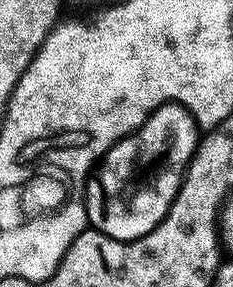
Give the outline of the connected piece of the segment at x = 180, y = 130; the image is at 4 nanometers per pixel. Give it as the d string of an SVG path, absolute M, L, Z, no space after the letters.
M166 103L158 107L143 122L133 135L127 135L115 143L101 160L102 167L102 199L106 204L102 207L102 220L96 223L97 230L108 237L129 241L144 237L170 212L170 206L178 191L182 188L182 178L186 175L186 166L194 155L200 142L200 128L188 108L181 103Z

